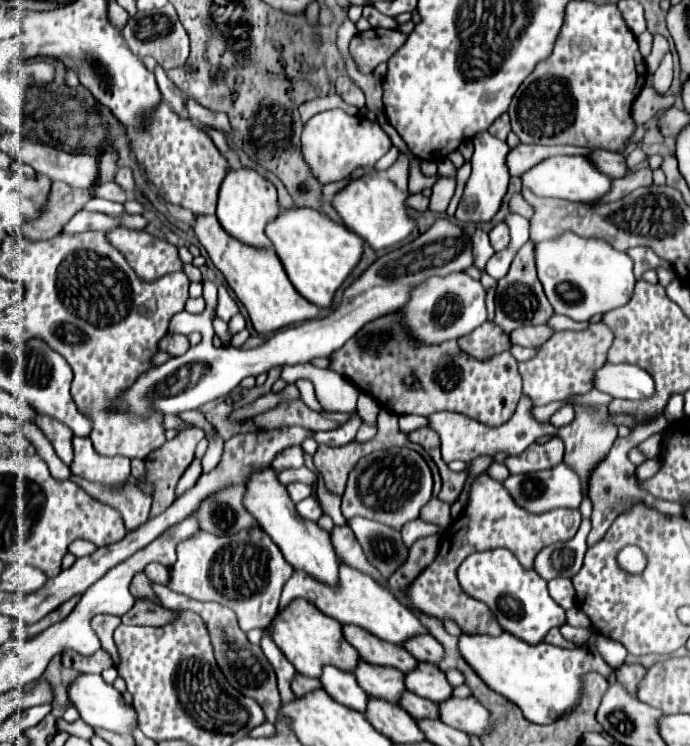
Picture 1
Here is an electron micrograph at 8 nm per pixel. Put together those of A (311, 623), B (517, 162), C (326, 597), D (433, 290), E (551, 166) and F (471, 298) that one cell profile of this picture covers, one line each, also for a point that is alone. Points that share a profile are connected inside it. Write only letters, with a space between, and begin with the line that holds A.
A
B
C
D F
E

